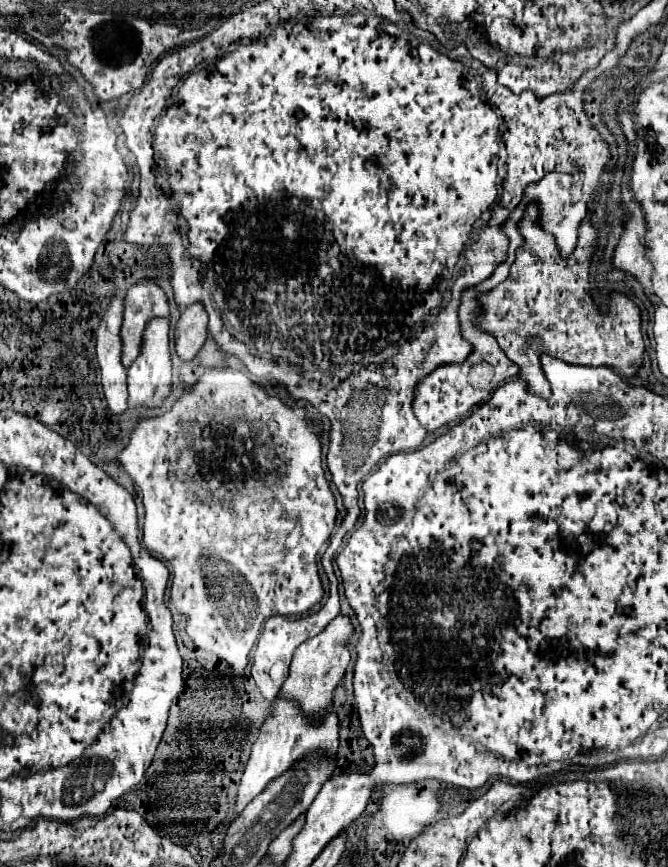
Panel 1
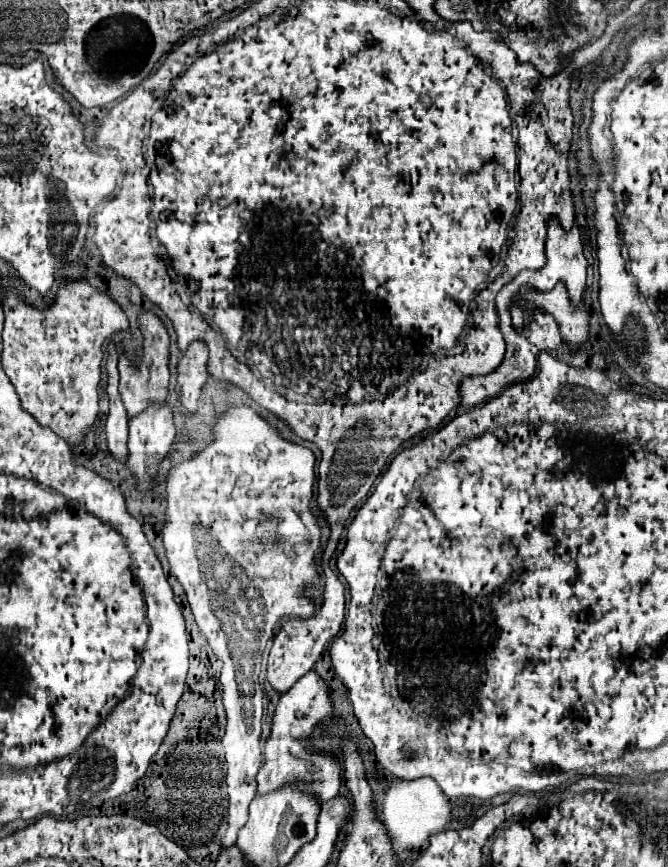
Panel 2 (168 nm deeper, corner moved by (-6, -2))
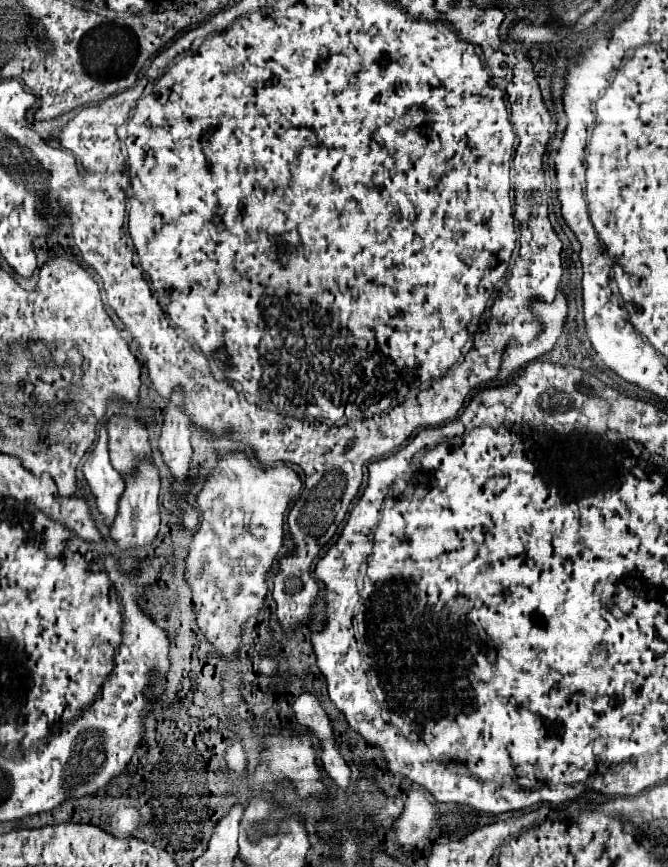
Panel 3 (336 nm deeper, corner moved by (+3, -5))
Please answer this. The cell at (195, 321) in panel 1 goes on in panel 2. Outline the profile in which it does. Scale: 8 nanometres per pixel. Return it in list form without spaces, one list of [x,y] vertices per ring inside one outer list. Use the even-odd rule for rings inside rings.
[[[193,340],[177,364],[177,392],[187,412],[195,412],[201,386],[207,380],[209,350],[203,340]]]

